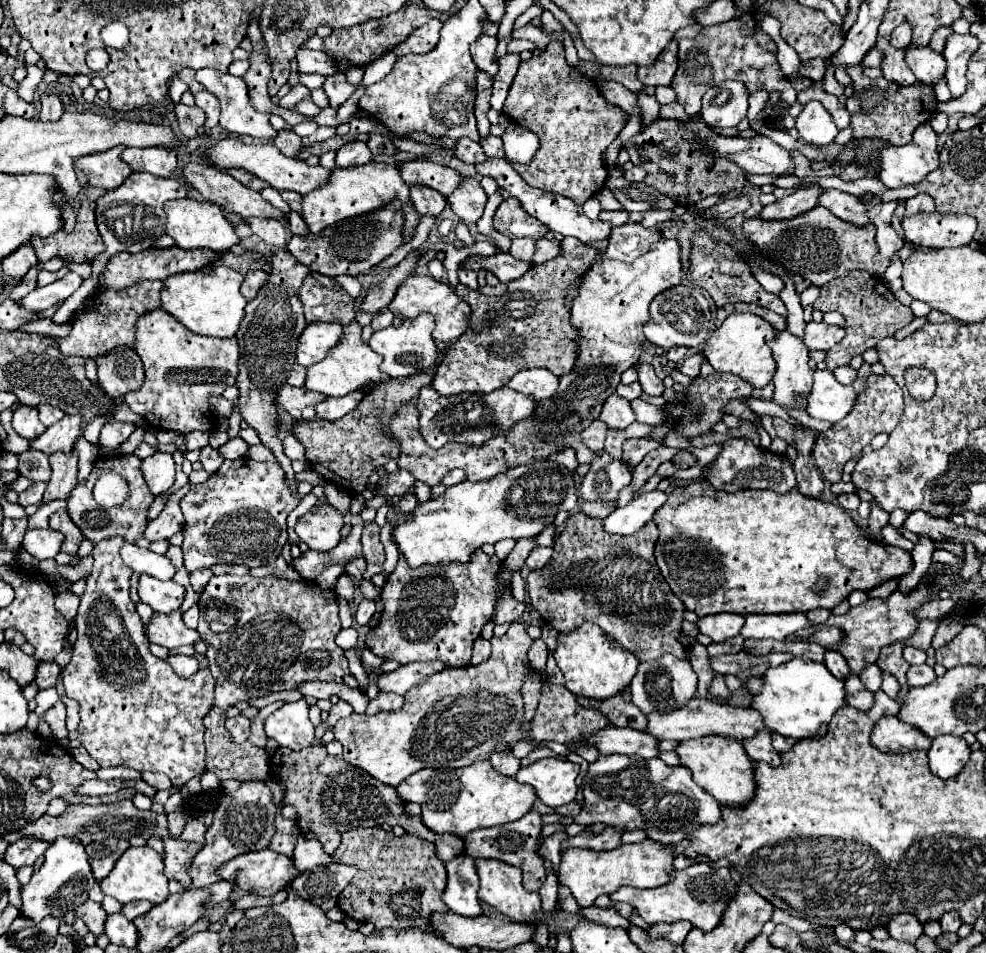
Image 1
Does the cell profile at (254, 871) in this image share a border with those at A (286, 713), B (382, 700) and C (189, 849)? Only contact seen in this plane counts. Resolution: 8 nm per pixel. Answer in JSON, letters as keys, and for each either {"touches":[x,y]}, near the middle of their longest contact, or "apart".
{"A":"apart","B":"apart","C":"apart"}

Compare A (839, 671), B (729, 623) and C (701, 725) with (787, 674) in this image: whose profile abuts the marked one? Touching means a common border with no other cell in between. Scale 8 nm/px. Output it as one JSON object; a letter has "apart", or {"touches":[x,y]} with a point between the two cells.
{"A":{"touches":[832,673]},"B":"apart","C":{"touches":[759,714]}}

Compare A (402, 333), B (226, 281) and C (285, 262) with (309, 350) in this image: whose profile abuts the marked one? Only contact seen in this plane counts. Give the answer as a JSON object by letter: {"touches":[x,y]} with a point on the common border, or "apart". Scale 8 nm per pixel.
{"A":"apart","B":"apart","C":{"touches":[298,342]}}

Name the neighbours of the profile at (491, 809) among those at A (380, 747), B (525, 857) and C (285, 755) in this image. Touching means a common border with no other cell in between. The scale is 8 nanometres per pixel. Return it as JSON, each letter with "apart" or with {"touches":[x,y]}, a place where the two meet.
{"A":{"touches":[442,768]},"B":{"touches":[497,825]},"C":{"touches":[437,833]}}

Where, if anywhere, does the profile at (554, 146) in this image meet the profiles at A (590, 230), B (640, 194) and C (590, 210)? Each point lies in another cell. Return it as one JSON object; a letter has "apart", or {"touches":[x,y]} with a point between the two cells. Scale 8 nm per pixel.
{"A":{"touches":[542,189]},"B":{"touches":[606,176]},"C":{"touches":[588,199]}}

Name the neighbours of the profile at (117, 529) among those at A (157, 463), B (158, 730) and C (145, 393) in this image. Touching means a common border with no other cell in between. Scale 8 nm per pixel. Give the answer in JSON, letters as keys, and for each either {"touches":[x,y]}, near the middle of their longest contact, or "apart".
{"A":{"touches":[146,480]},"B":{"touches":[111,537]},"C":"apart"}

